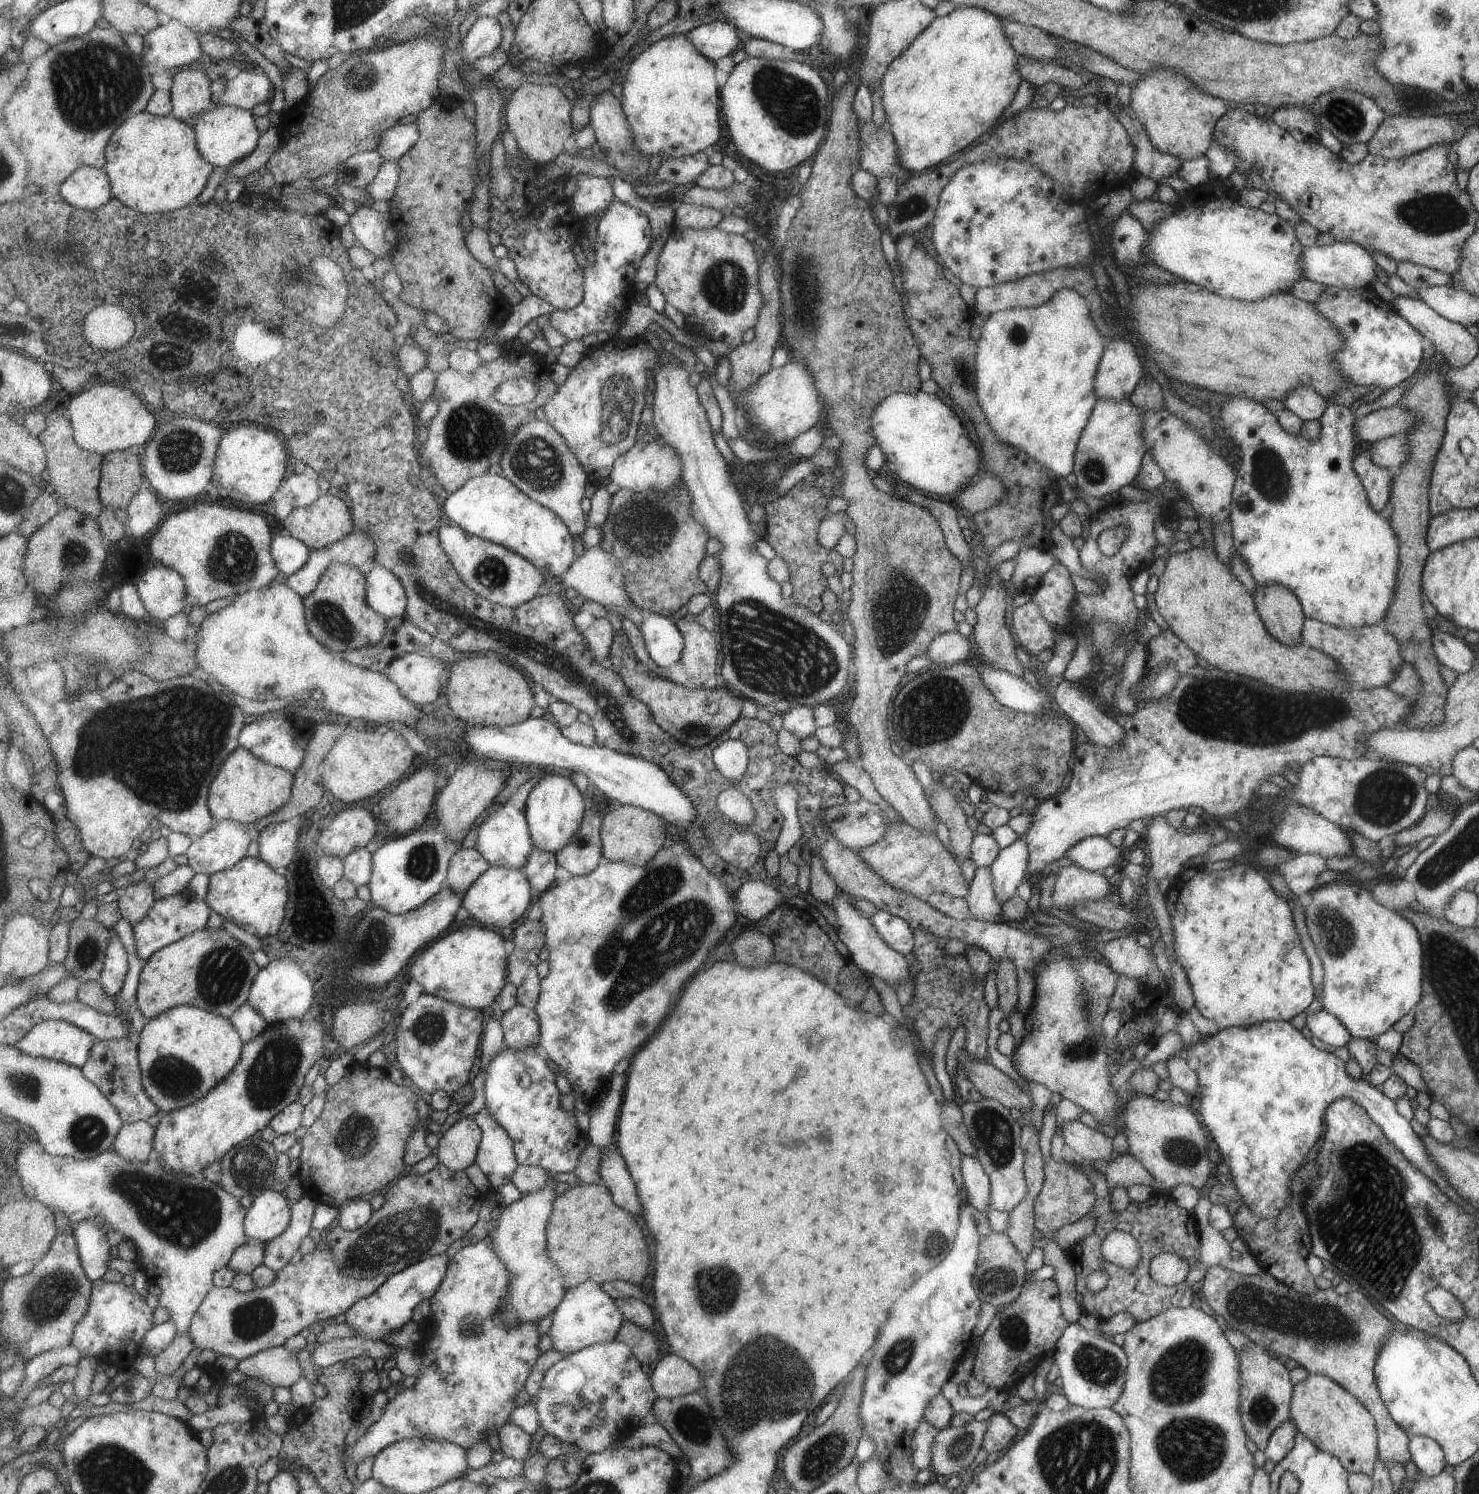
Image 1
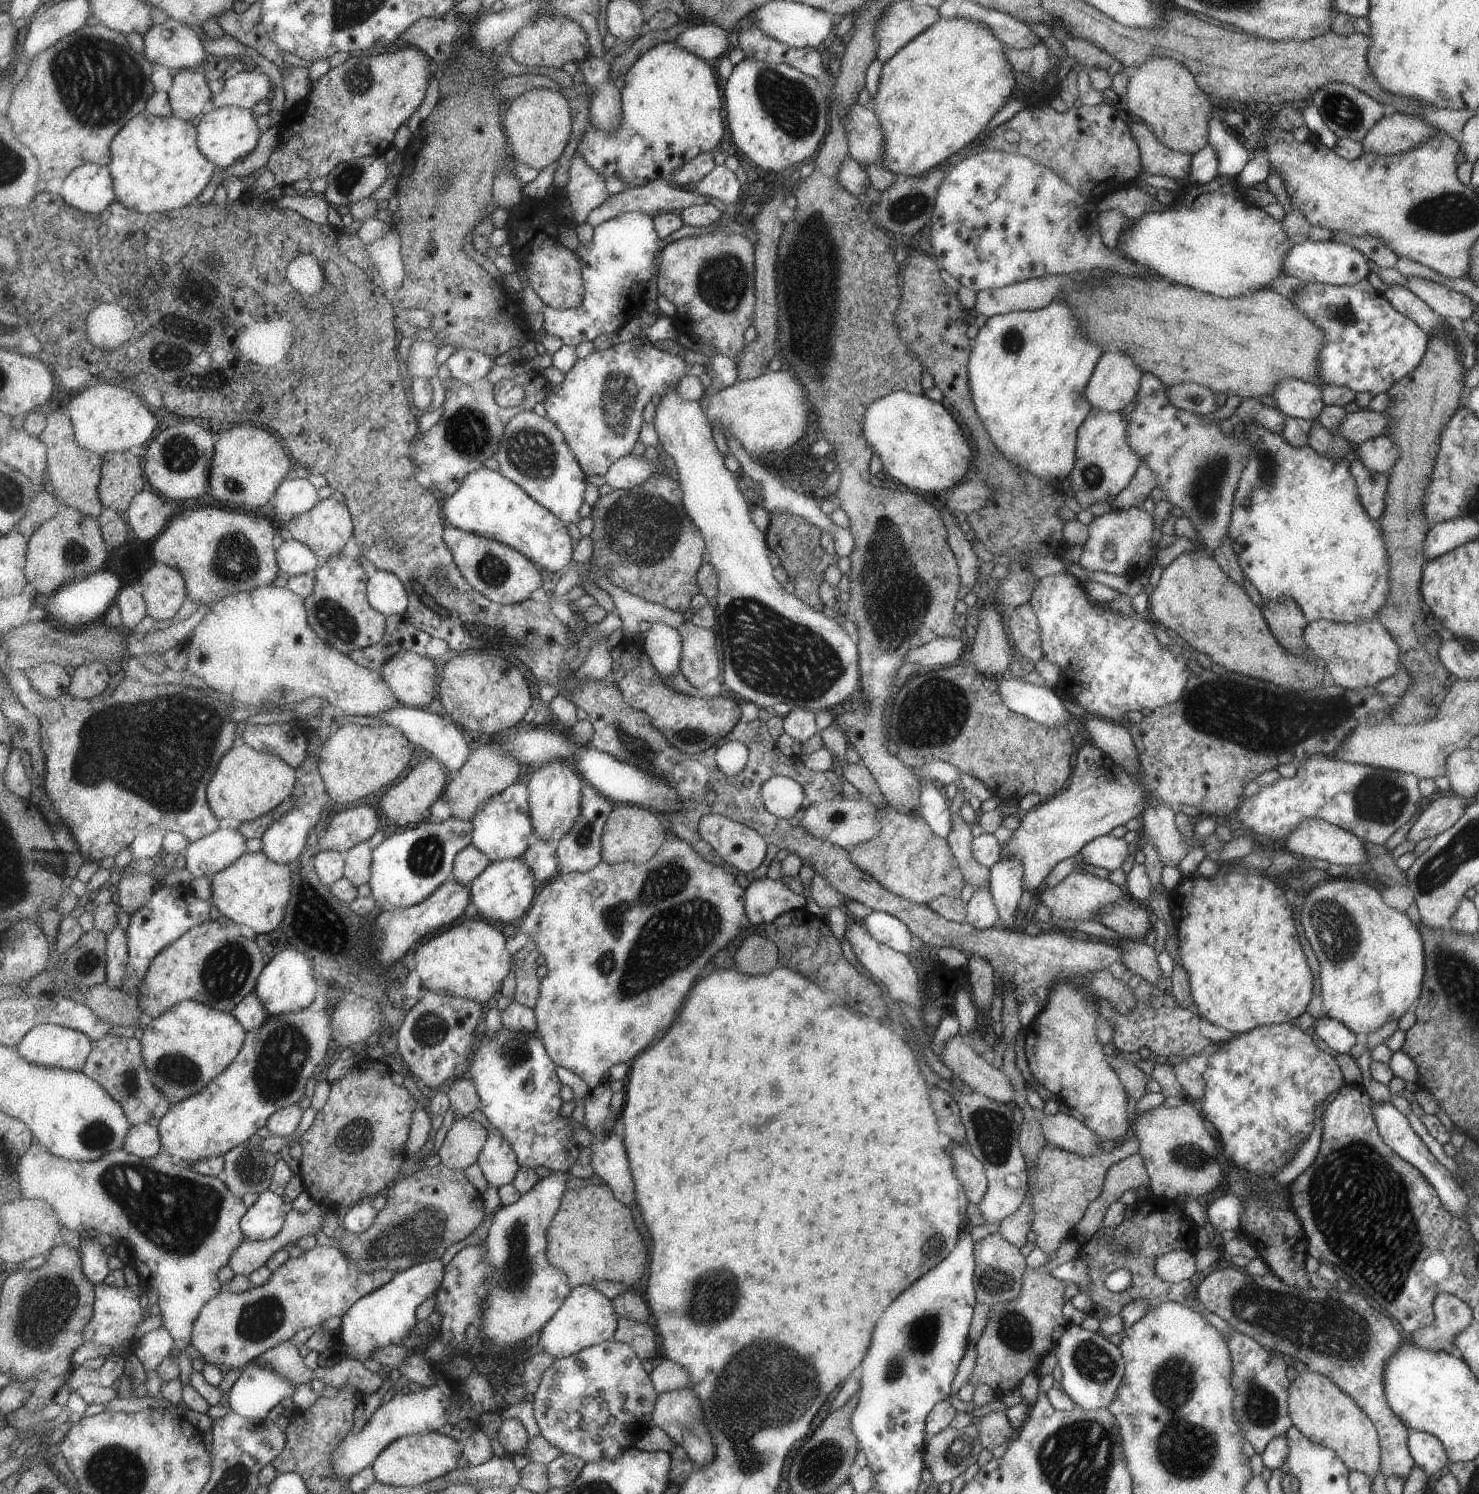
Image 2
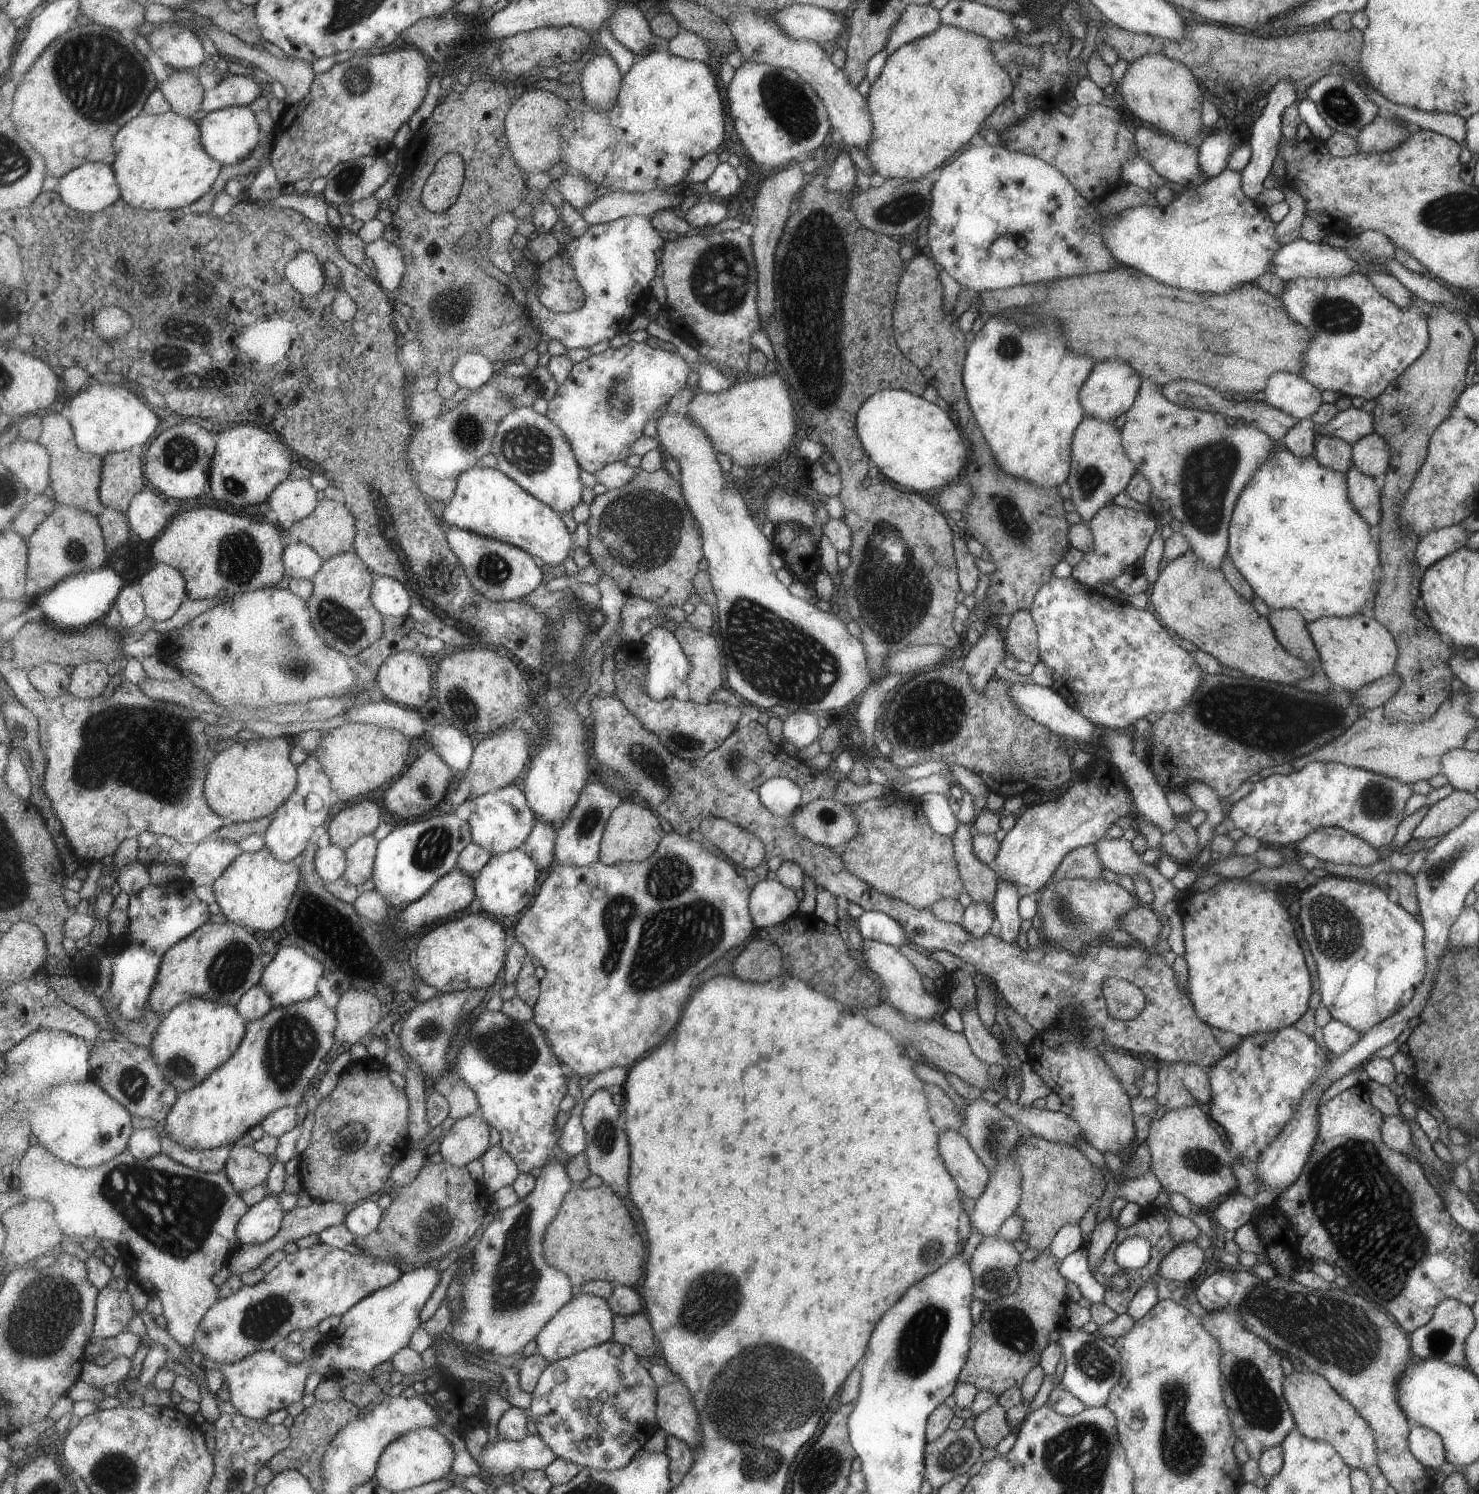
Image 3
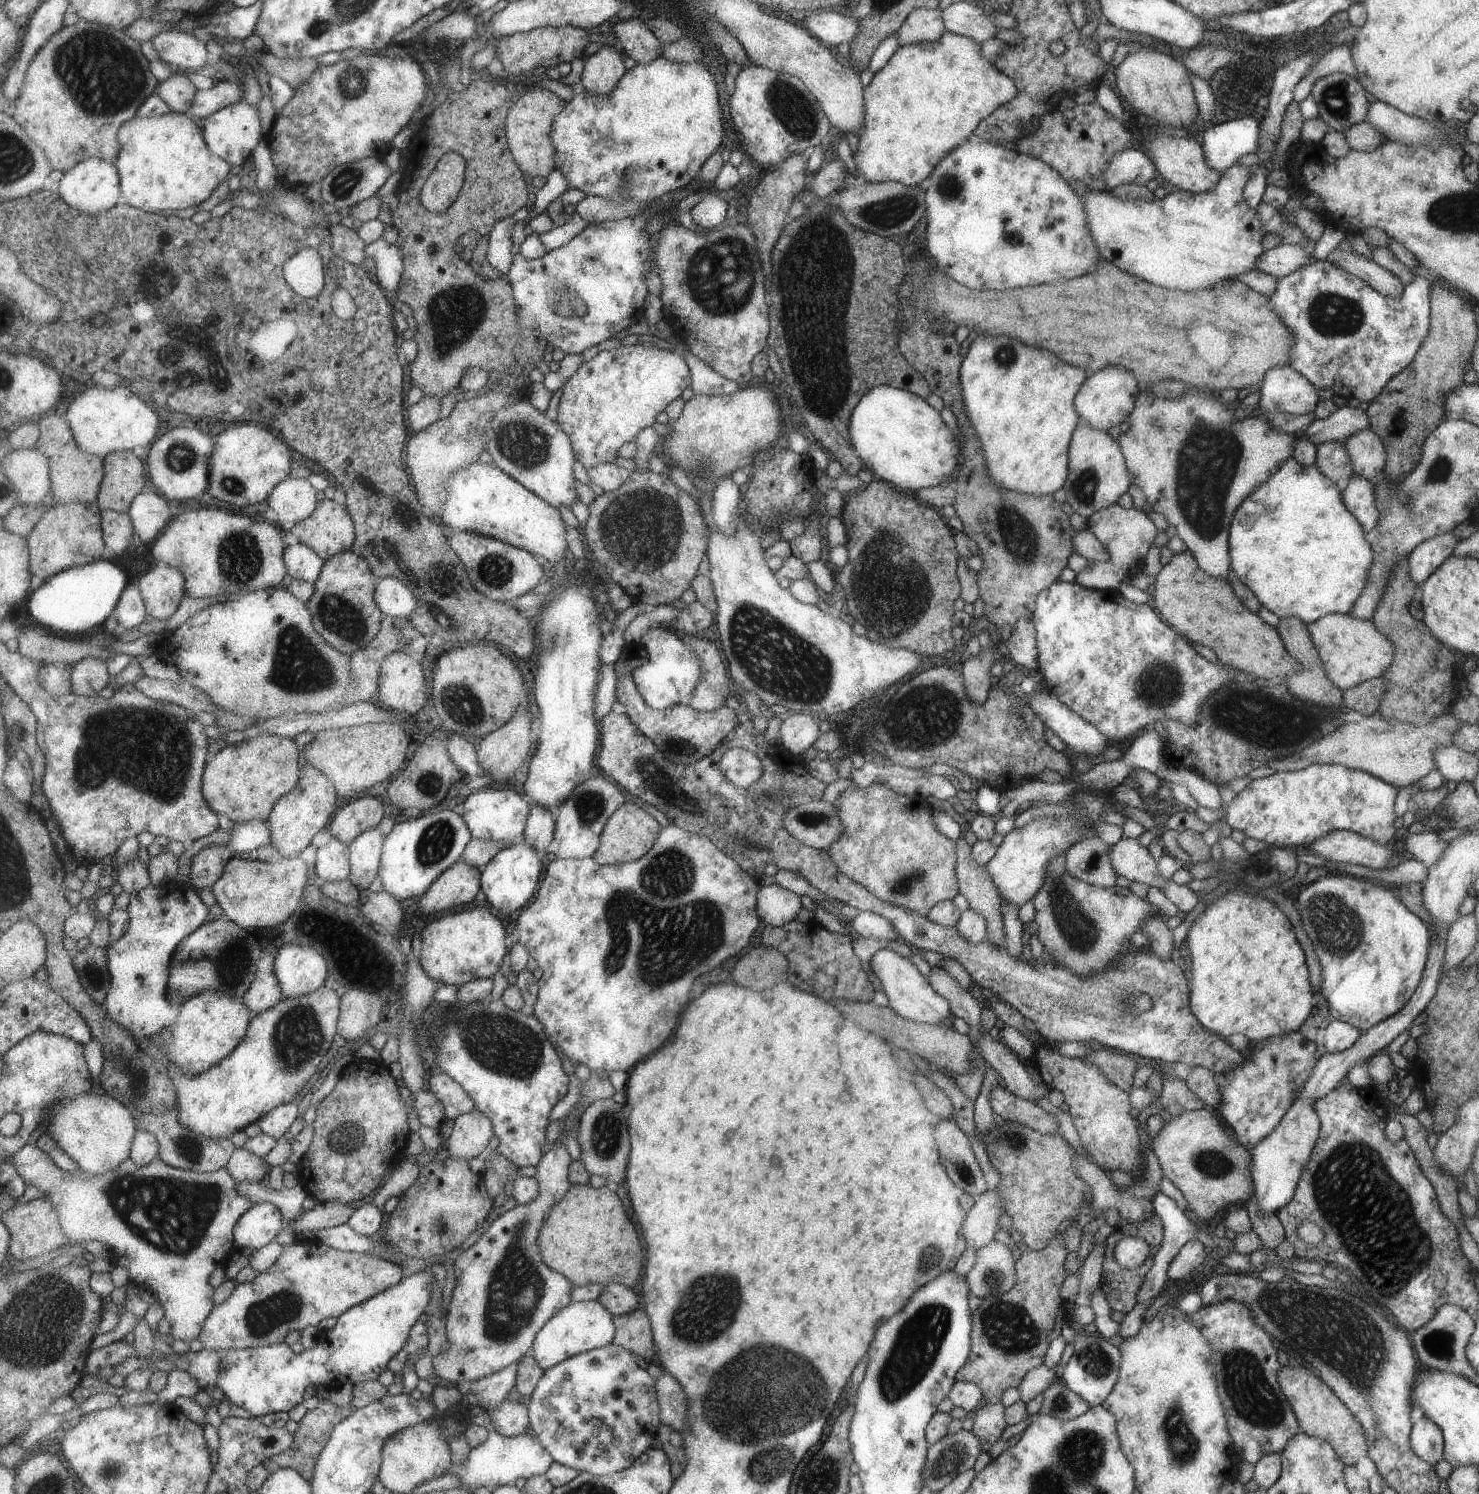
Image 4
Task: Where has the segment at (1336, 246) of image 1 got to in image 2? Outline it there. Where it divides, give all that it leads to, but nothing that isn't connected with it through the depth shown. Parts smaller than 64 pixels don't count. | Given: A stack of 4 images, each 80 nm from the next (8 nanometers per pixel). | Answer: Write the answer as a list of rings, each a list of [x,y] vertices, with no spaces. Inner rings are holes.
[[[1300,239],[1284,258],[1282,274],[1294,276],[1305,283],[1321,283],[1324,285],[1354,285],[1362,281],[1369,274],[1367,258],[1363,254],[1347,244],[1334,243],[1332,241],[1305,241]]]

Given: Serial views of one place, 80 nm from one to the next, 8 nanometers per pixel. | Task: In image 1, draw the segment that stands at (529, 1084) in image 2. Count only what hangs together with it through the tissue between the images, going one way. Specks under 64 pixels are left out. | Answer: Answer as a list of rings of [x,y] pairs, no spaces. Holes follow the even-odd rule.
[[[540,1046],[531,1049],[517,1050],[514,1048],[499,1053],[485,1070],[485,1106],[496,1116],[513,1139],[518,1161],[521,1165],[535,1165],[548,1171],[574,1172],[580,1165],[580,1156],[586,1146],[591,1144],[589,1134],[579,1129],[579,1120],[575,1110],[564,1110],[561,1106],[561,1090],[559,1090],[554,1072],[549,1070],[545,1061],[547,1056]]]

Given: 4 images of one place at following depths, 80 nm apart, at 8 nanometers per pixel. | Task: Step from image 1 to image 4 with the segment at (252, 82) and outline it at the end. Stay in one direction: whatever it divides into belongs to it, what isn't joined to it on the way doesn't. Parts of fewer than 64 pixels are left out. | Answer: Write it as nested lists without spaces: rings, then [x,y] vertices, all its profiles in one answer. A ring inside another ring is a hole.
[[[221,80],[210,89],[199,89],[193,106],[185,113],[191,118],[207,118],[219,109],[243,99],[245,88],[239,81]]]

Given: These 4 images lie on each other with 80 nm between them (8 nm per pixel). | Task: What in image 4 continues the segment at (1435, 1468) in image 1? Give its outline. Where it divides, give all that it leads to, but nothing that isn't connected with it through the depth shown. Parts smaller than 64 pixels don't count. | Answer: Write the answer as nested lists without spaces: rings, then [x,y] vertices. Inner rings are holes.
[[[1419,1418],[1412,1429],[1412,1450],[1432,1465],[1444,1457],[1444,1438],[1441,1428],[1431,1418]]]

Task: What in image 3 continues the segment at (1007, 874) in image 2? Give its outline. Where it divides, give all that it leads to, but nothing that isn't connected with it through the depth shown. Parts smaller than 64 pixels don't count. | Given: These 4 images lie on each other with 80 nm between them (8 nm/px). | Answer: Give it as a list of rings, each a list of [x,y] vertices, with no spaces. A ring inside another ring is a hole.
[[[998,882],[993,896],[994,917],[999,922],[999,938],[1005,943],[1015,943],[1020,929],[1021,918],[1018,916],[1018,901],[1020,900],[1013,884]]]

